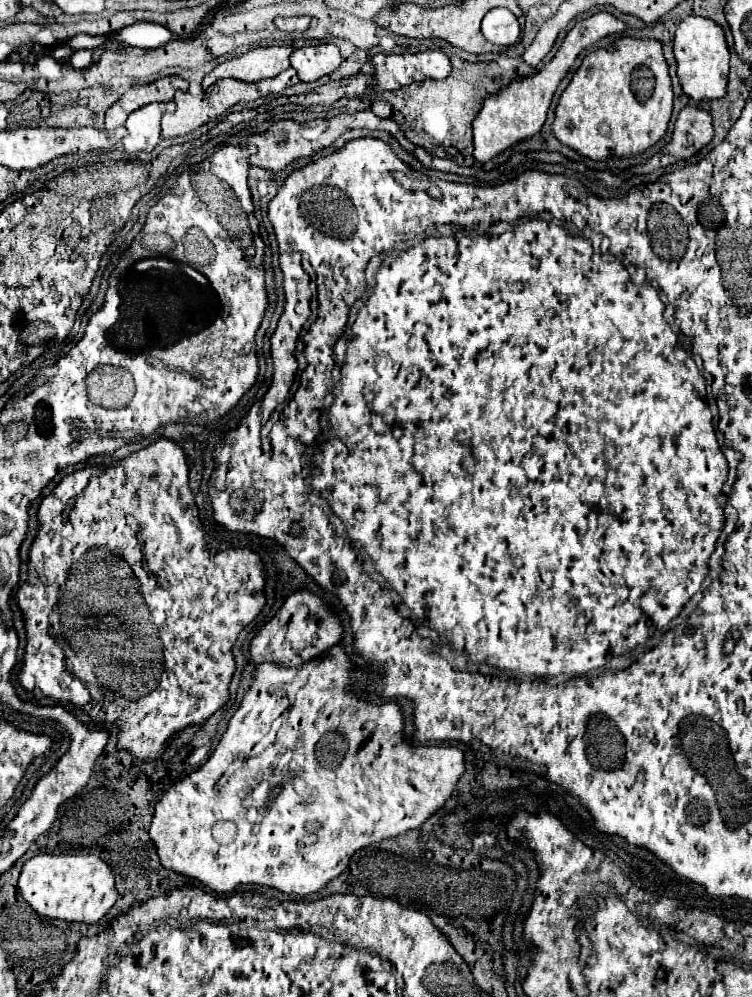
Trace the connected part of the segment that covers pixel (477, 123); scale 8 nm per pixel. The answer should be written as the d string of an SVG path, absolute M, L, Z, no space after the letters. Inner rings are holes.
M596 13L588 19L578 21L568 35L564 37L558 53L554 55L552 61L548 61L534 77L524 77L524 79L516 79L508 89L504 89L504 93L496 95L496 97L488 97L488 101L484 101L482 111L478 113L478 117L474 119L474 157L476 161L484 163L494 159L498 153L514 147L516 143L530 139L534 135L538 135L542 131L542 125L546 121L554 91L558 87L558 83L566 77L566 73L570 71L572 63L576 61L576 57L590 45L594 45L598 39L612 35L612 33L622 33L626 29L626 25L616 19L610 13Z

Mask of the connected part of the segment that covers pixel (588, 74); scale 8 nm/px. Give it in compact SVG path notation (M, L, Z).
M622 37L614 49L596 49L584 57L560 97L552 131L560 143L592 161L634 157L666 135L672 109L674 93L660 41Z

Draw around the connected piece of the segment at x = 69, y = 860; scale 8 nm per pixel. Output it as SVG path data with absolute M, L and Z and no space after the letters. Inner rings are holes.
M34 855L22 867L18 889L38 915L82 923L98 923L118 895L114 875L98 855Z

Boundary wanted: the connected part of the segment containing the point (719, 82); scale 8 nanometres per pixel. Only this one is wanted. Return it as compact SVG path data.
M696 15L686 17L676 29L674 55L678 63L678 79L688 97L692 97L694 101L704 101L704 99L720 99L726 95L730 51L726 45L724 29L718 23Z

